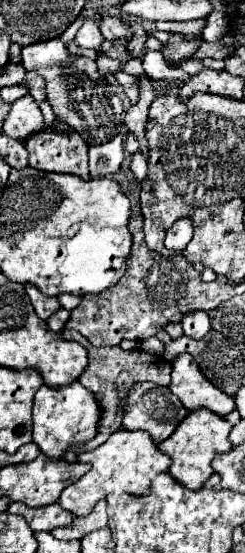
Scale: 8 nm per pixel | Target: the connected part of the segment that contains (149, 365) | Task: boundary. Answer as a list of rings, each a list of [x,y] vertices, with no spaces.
[[[64,330],[62,332],[62,338],[66,338],[66,340],[76,340],[76,342],[80,342],[86,350],[88,350],[88,360],[90,360],[90,364],[88,364],[88,368],[82,372],[82,376],[80,376],[80,384],[84,386],[84,388],[88,388],[94,396],[96,396],[96,400],[98,400],[98,404],[100,404],[100,420],[98,420],[98,434],[96,434],[96,438],[94,440],[90,440],[88,444],[82,444],[80,448],[80,452],[76,452],[76,456],[78,454],[82,454],[82,452],[88,452],[88,450],[94,450],[94,448],[98,448],[102,442],[106,442],[108,440],[108,436],[110,434],[114,434],[116,430],[120,430],[122,428],[122,416],[124,416],[124,406],[126,406],[126,394],[130,392],[130,388],[132,388],[132,384],[136,384],[136,382],[154,382],[154,384],[158,384],[158,386],[170,386],[170,372],[172,372],[172,366],[170,366],[170,362],[166,362],[162,356],[154,356],[154,354],[148,354],[148,352],[144,352],[144,350],[130,350],[130,352],[124,352],[120,346],[108,346],[108,348],[96,348],[96,346],[92,346],[80,332],[76,332],[76,330]]]

